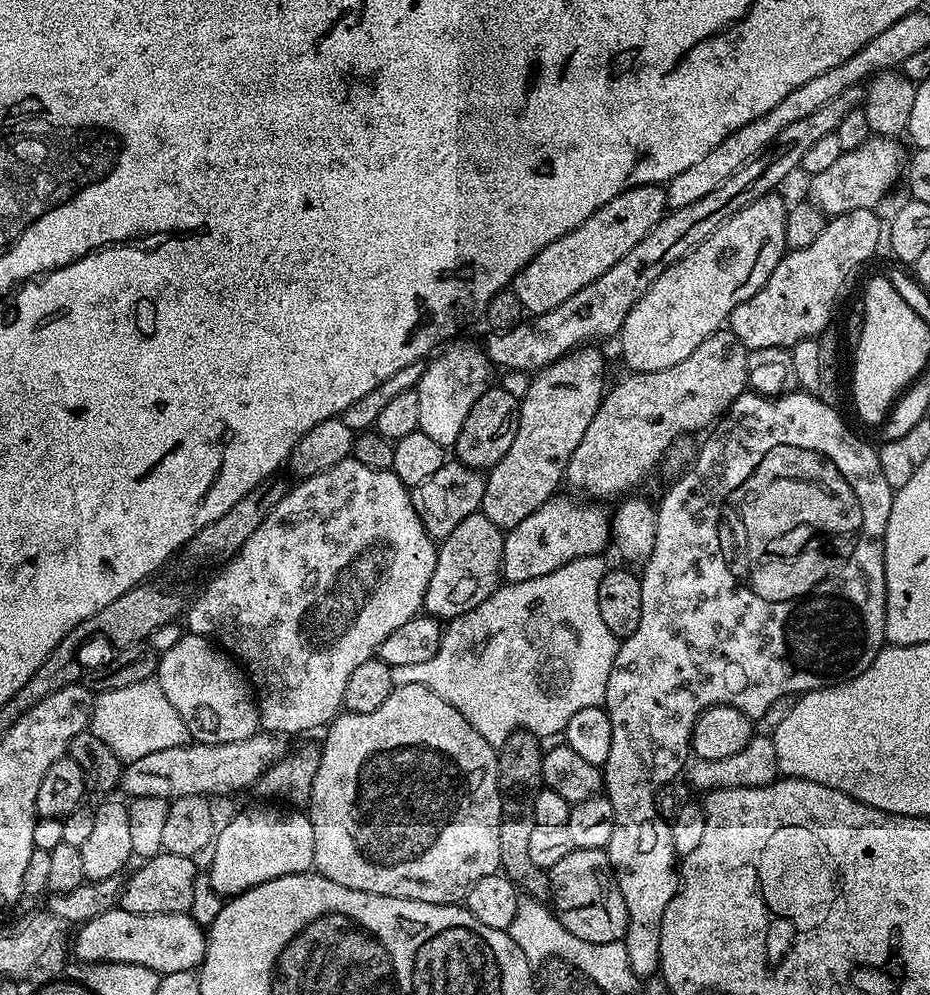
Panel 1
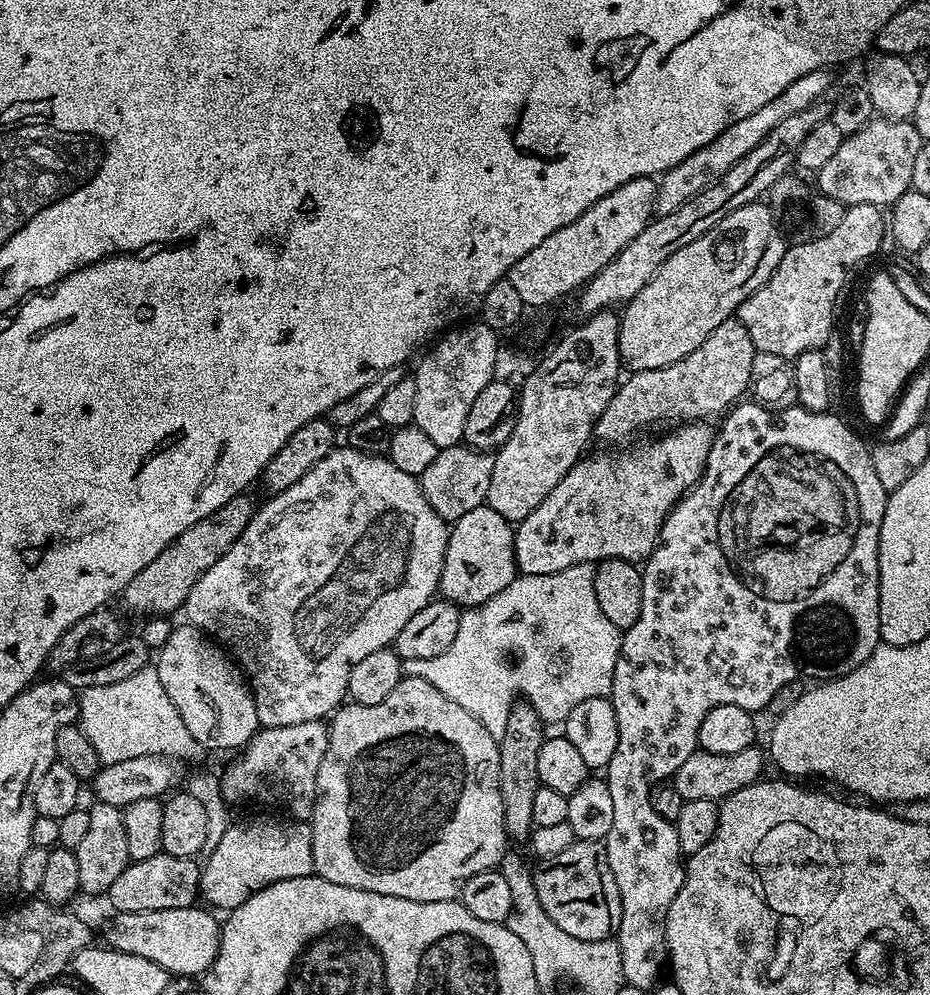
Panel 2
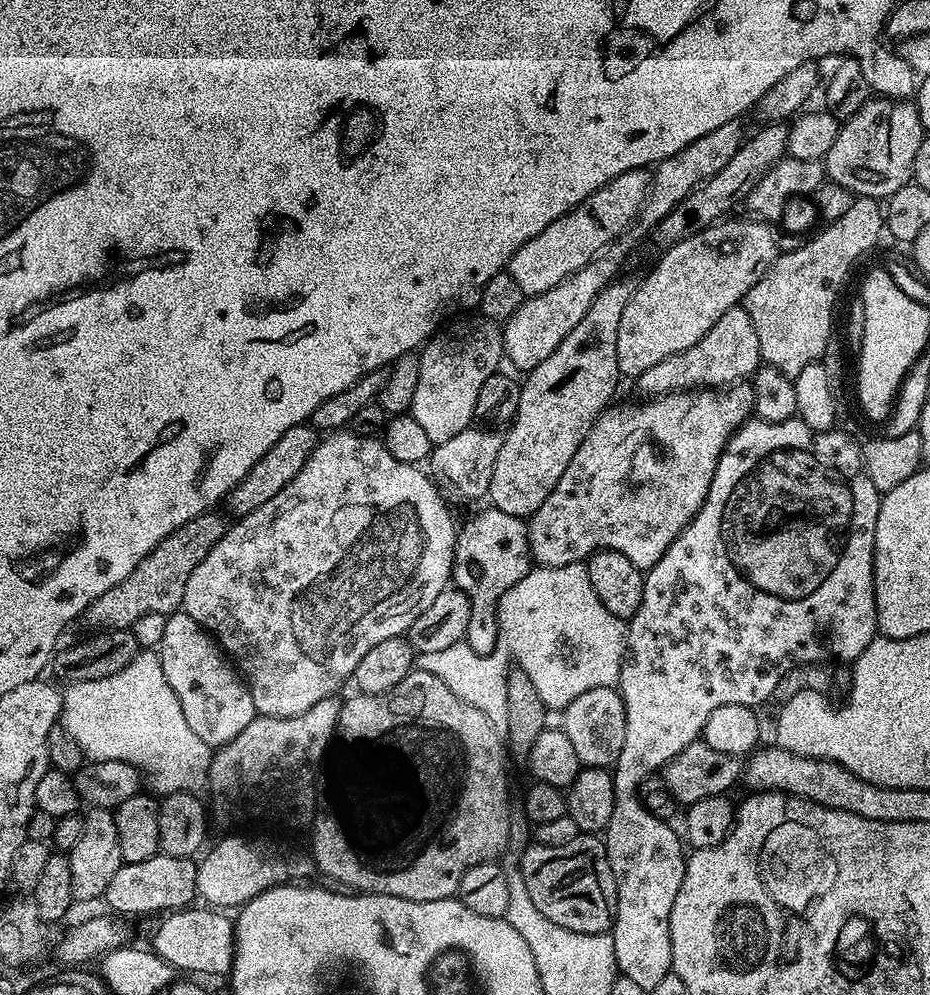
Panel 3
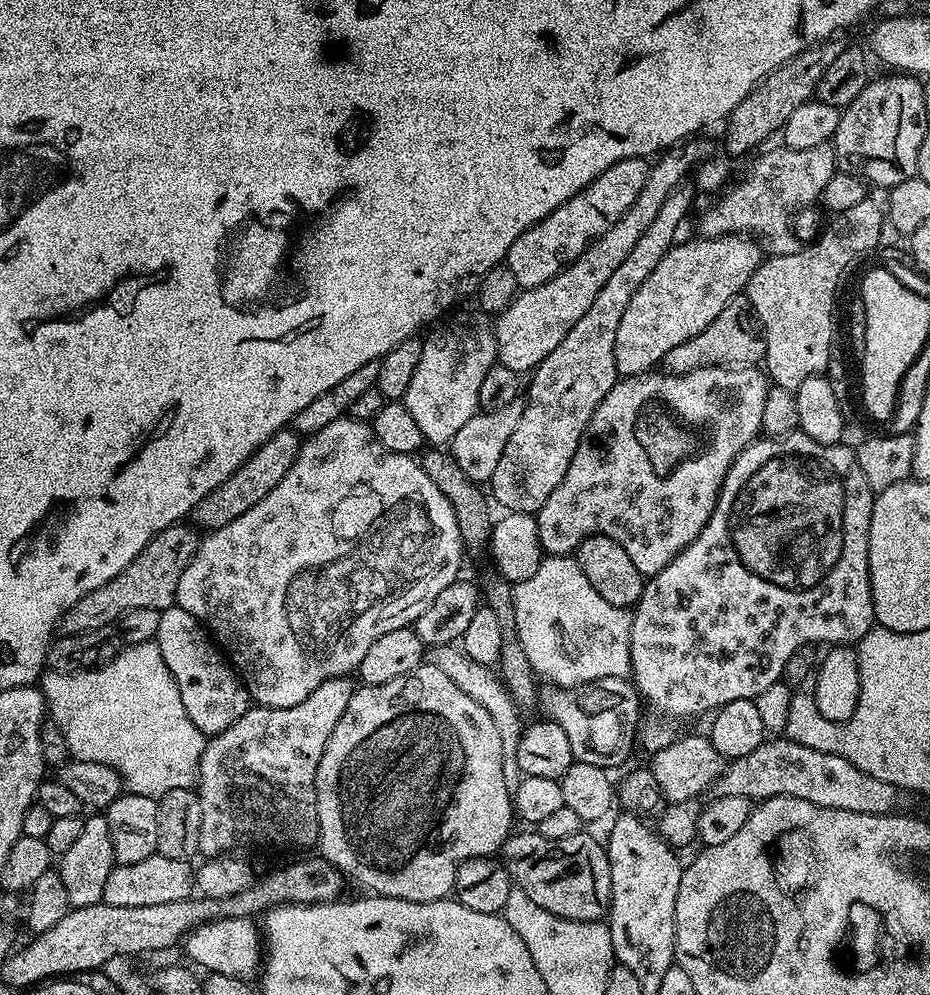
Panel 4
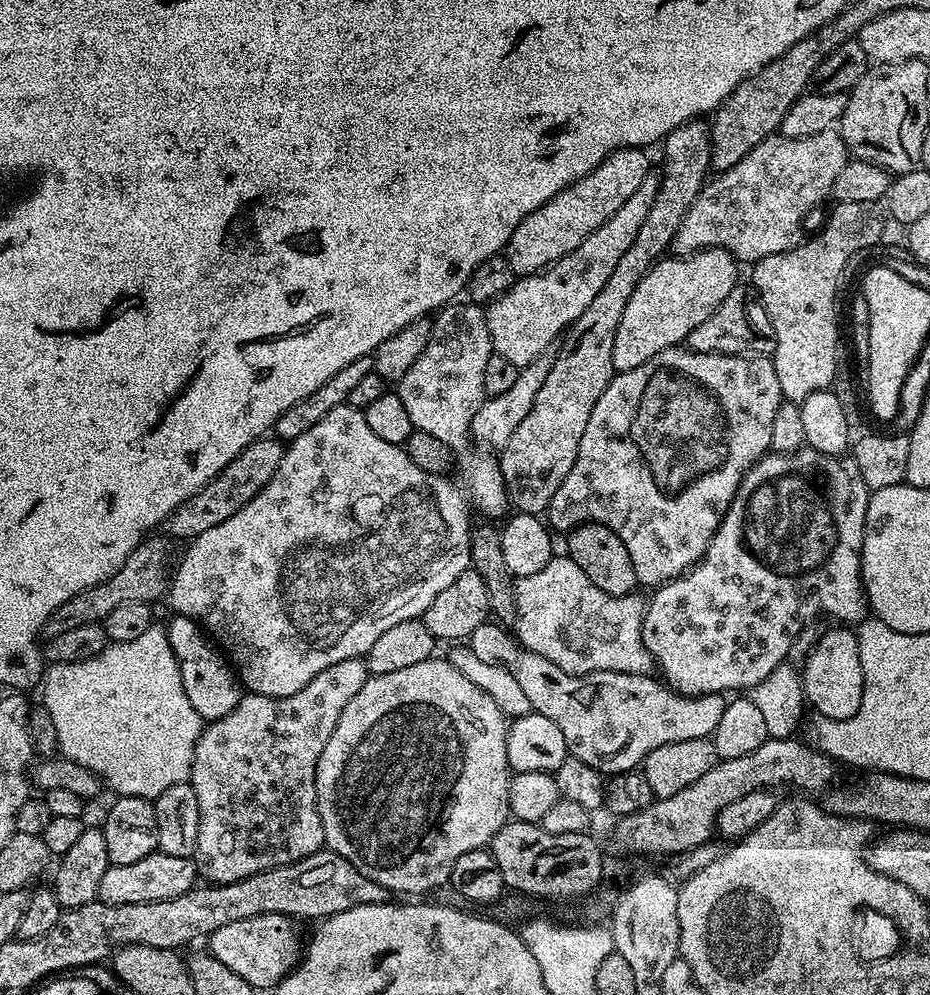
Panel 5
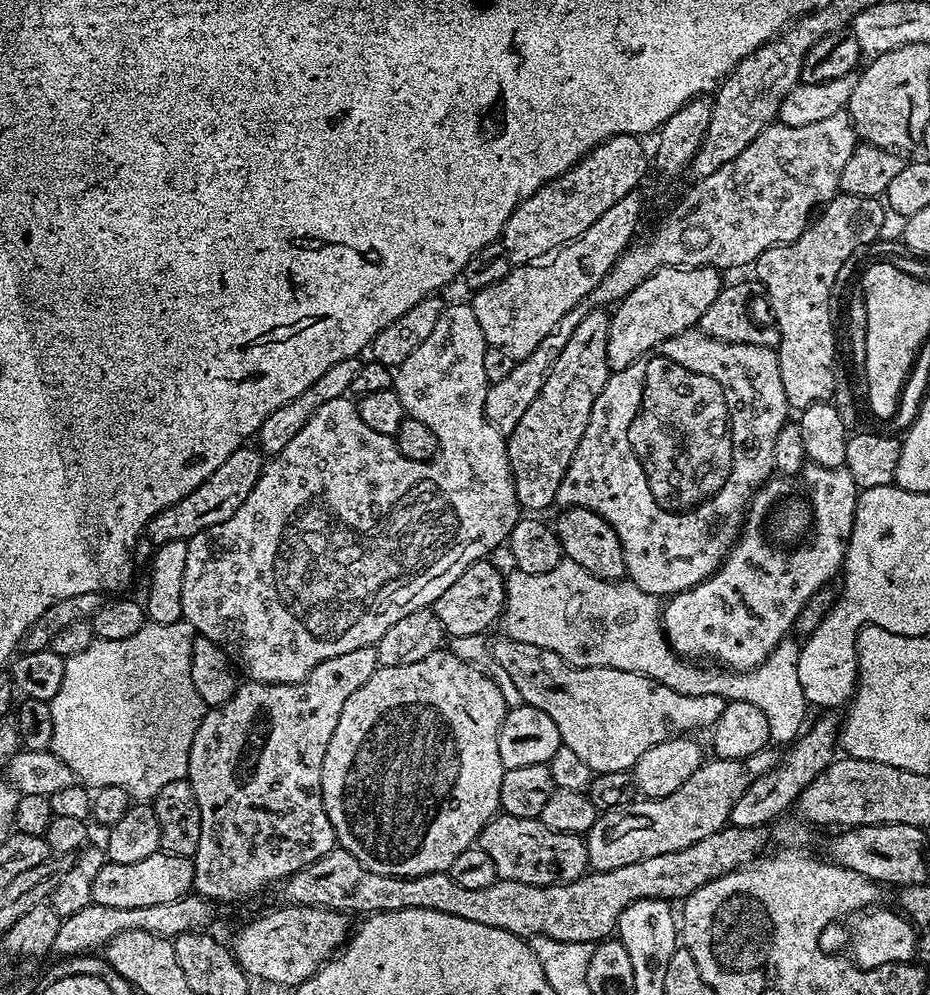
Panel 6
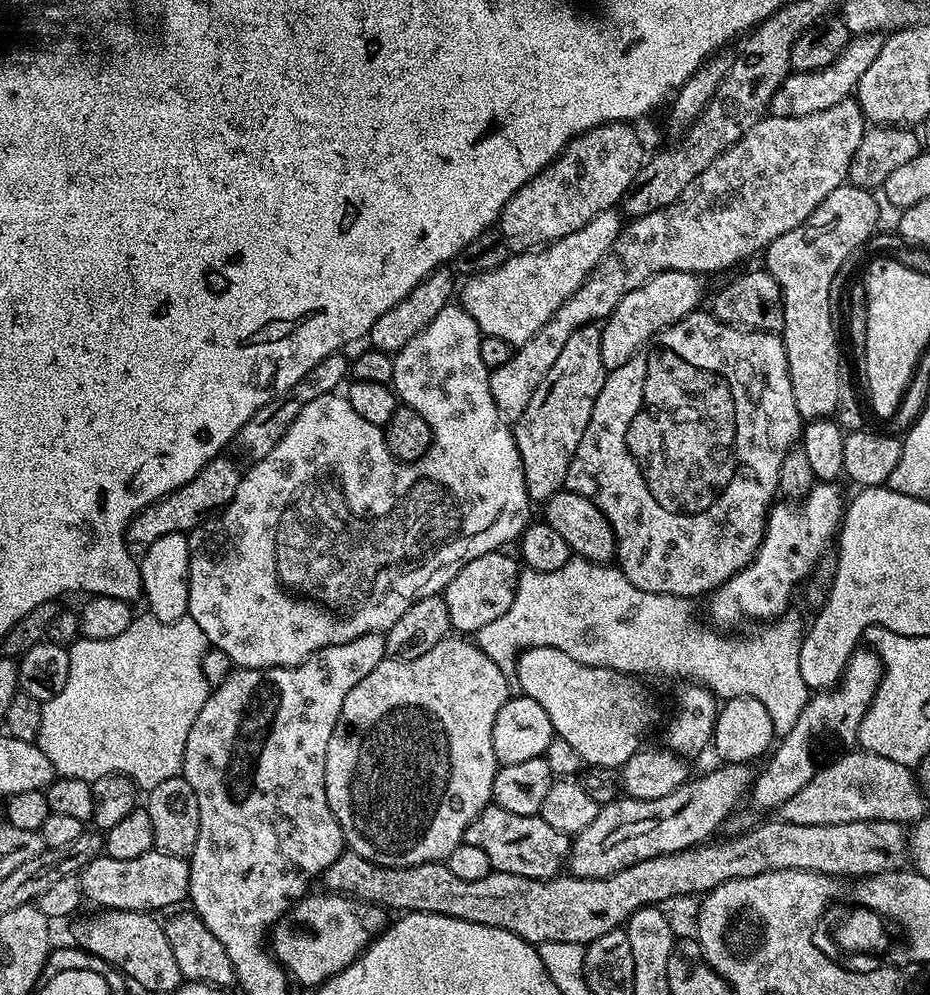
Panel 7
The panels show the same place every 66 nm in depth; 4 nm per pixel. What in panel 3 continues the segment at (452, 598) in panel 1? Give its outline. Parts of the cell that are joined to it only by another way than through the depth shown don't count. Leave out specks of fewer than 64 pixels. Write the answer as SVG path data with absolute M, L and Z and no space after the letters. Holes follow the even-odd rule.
M485 506L477 516L459 525L452 559L451 583L472 599L465 643L477 657L489 655L497 642L496 605L502 594L533 567L528 550L528 525L521 517Z

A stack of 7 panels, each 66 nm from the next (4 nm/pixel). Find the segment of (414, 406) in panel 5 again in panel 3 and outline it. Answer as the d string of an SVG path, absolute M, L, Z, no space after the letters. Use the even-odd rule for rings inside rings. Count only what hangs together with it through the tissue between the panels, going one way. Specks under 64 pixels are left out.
M472 315L469 320L460 320L457 324L449 323L443 330L437 331L419 353L418 386L414 389L410 414L416 420L416 424L422 426L426 438L433 442L454 438L454 434L458 434L473 423L478 390L482 390L482 382L493 376L505 359L501 325L495 320L486 319L485 316Z

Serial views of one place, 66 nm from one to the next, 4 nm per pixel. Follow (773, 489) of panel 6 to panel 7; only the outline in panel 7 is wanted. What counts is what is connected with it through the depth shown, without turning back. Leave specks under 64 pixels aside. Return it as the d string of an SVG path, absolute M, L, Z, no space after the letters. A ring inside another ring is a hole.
M817 482L811 490L805 494L803 500L796 502L773 503L768 519L764 525L764 537L758 546L756 556L738 574L734 574L721 588L711 593L708 604L708 612L712 615L711 623L717 629L728 630L743 620L760 620L759 622L771 622L789 611L792 600L792 591L799 580L804 580L816 568L816 563L824 556L828 547L833 547L837 539L840 522L844 518L846 507L845 497L840 497L837 485L832 482Z

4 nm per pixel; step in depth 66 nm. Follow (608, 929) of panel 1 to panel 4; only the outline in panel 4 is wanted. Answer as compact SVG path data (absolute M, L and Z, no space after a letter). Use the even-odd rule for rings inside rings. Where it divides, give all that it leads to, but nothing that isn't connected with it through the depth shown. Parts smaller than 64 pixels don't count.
M538 830L513 831L504 841L502 863L512 875L512 883L526 890L530 902L558 914L558 918L590 922L600 920L612 898L608 849L581 830L570 838L546 838Z

